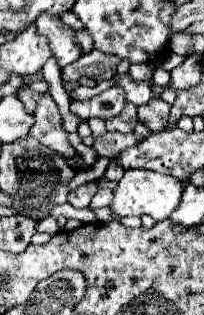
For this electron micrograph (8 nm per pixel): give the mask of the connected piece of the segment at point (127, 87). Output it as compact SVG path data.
M123 74L119 80L117 80L117 86L121 86L125 90L125 98L127 102L135 104L135 106L145 106L149 100L151 100L151 84L145 84L145 82L133 82L129 80L127 74Z

